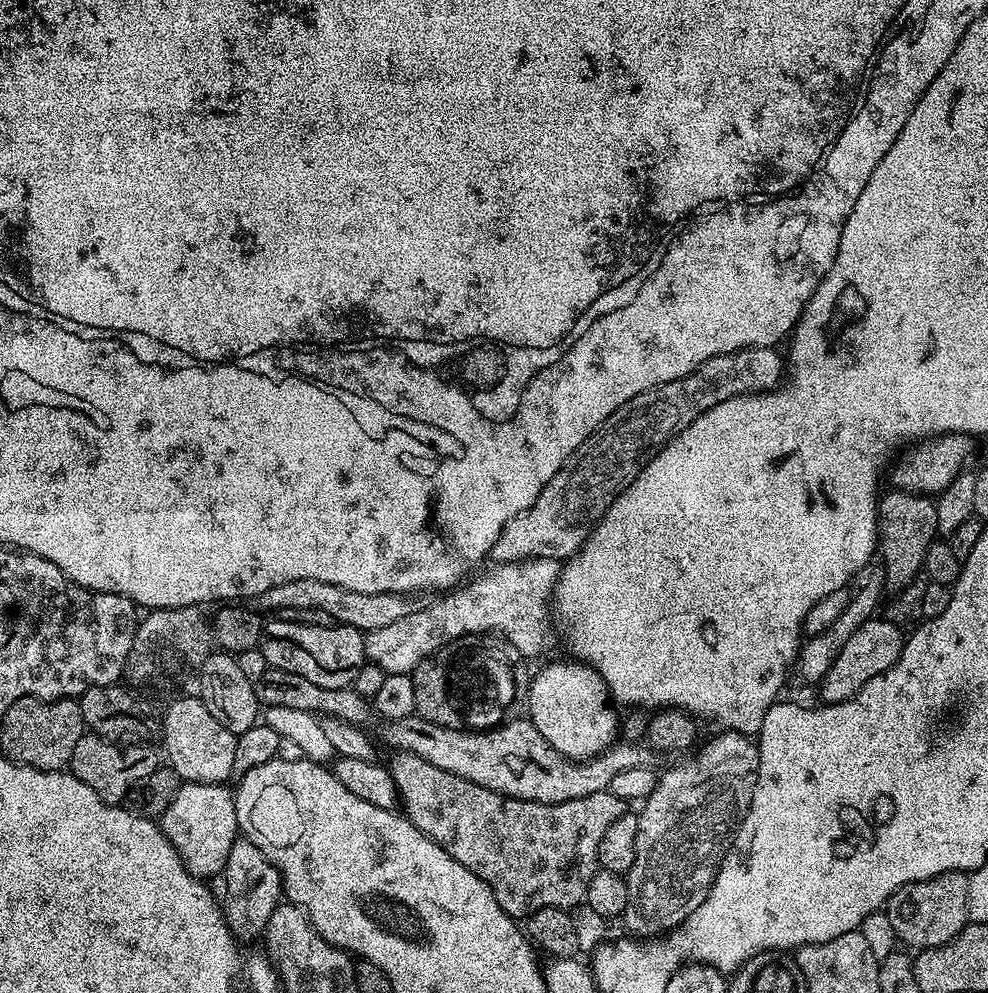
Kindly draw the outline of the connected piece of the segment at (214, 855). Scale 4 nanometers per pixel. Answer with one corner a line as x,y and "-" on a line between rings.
181,783
174,802
170,802
158,823
191,876
219,877
226,866
226,858
230,858
230,850
238,839
233,789
224,784

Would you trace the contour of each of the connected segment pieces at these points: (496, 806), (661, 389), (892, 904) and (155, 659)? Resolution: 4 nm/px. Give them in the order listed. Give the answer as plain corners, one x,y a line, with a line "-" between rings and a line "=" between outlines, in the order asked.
409,752
393,757
390,771
403,815
415,828
422,830
422,834
438,842
454,862
462,862
466,870
482,878
508,916
527,918
543,908
572,910
575,904
583,905
587,901
590,878
594,878
600,862
598,846
606,830
610,830
610,826
614,826
626,812
625,801
618,799
611,790
586,794
586,798
574,798
561,804
539,804
486,790
466,778
438,770
438,766
430,766
430,762
=
743,348
730,354
722,354
702,362
690,374
678,378
674,382
666,382
657,388
646,390
638,394
630,402
626,402
582,446
578,446
576,453
569,458
542,486
542,494
530,506
527,512
518,514
502,530
498,536
498,542
492,547
491,559
496,564
519,564
522,560
537,560
538,558
550,558
561,562
567,561
569,556
581,548
588,540
588,535
596,529
596,523
606,514
606,510
620,495
634,482
634,478
642,471
651,460
672,441
694,418
698,418
706,410
726,402
730,398
739,396
754,396
757,392
771,392
781,387
786,376
786,360
779,356
776,348
=
943,872
929,880
907,884
890,897
886,905
889,929
912,950
937,948
950,942
968,919
968,876
962,872
=
199,607
194,608
154,608
148,616
139,621
130,646
128,661
124,667
124,676
129,685
137,684
148,688
151,684
160,684
171,676
180,676
183,672
199,669
206,657
214,651
214,641
209,617
203,616

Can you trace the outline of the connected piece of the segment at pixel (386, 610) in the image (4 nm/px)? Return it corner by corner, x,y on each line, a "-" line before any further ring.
298,578
298,582
282,582
282,586
270,586
262,594
254,598
254,604
261,613
278,614
282,610
299,609
323,610
337,624
354,626
367,634
382,626
390,626
390,622
398,622
410,611
404,605
405,597
399,592
386,594
358,594
358,590
346,590
343,586
334,586
334,582
318,582
318,578

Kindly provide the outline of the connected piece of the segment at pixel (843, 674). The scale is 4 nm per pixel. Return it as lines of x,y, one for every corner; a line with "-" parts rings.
883,618
866,621
847,639
841,652
834,658
829,672
819,682
818,690
820,690
821,696
819,699
825,704
837,704
858,694
858,690
862,690
862,686
866,686
866,682
870,682
870,678
890,670
890,666
894,666
894,662
898,662
904,649
905,639
905,633
897,624
892,624

